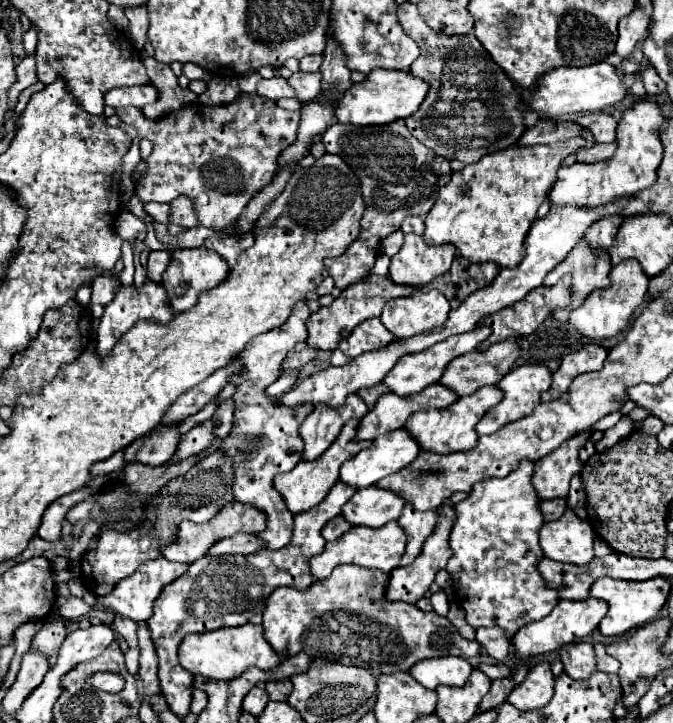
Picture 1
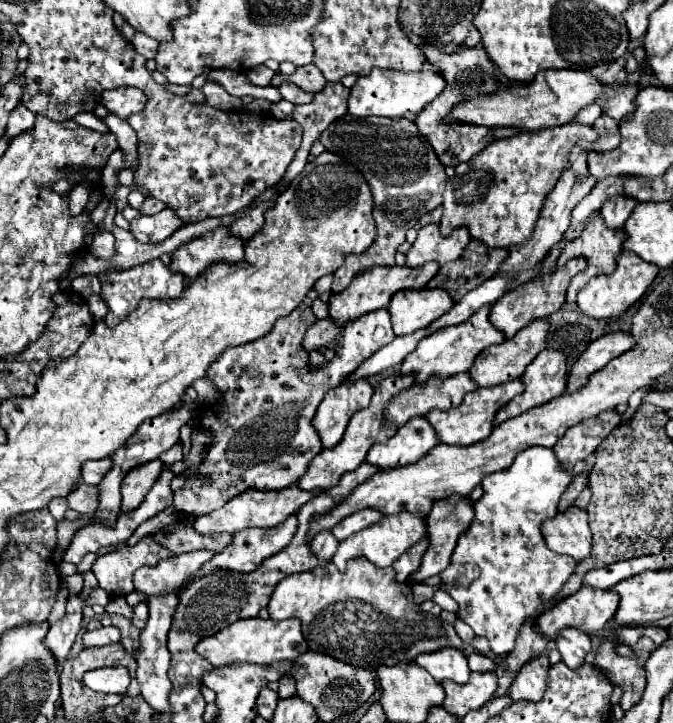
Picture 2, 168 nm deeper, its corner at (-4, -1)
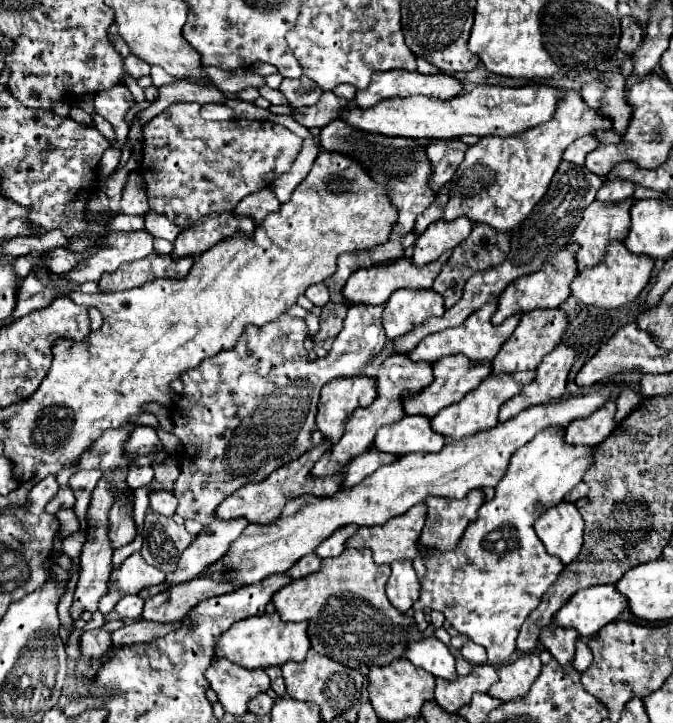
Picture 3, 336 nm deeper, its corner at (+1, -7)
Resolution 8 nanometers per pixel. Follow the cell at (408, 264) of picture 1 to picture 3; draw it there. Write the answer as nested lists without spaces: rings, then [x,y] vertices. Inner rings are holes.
[[[459,217],[455,221],[437,221],[431,223],[425,233],[419,235],[415,249],[413,249],[413,265],[427,265],[437,261],[445,251],[455,249],[461,245],[467,235],[471,233],[471,221],[467,217]]]

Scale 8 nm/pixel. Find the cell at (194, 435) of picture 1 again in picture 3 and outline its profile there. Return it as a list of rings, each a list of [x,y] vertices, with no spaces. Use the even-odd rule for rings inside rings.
[[[151,491],[149,493],[149,507],[155,511],[155,513],[161,513],[165,517],[171,517],[177,509],[177,499],[175,495],[171,495],[171,491]]]

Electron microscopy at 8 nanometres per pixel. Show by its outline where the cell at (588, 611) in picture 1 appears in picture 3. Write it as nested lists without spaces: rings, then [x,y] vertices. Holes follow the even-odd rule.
[[[595,585],[575,593],[575,597],[555,613],[553,625],[577,629],[579,635],[589,637],[617,619],[625,609],[627,599],[619,595],[613,585]]]

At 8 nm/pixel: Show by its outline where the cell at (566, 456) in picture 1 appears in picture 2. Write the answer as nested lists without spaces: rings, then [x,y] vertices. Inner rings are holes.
[[[604,411],[602,419],[592,417],[584,423],[578,423],[570,431],[564,433],[560,443],[556,443],[554,453],[560,459],[564,467],[574,467],[576,461],[586,459],[596,451],[596,447],[604,441],[608,431],[612,431],[616,425],[620,425],[622,415],[614,411]]]

